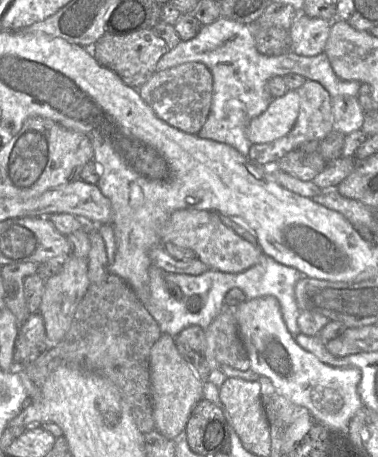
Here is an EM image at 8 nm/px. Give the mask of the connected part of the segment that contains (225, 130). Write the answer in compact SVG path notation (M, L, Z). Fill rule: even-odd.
M219 17L209 25L202 25L198 34L190 40L181 40L173 49L167 51L158 61L156 71L165 70L187 62L201 62L205 64L213 76L212 106L205 124L197 133L200 138L215 140L234 147L240 154L248 157L252 143L246 135L250 121L262 114L273 100L268 90L267 83L275 76L284 77L287 74L298 74L307 80L320 83L331 97L349 95L357 97L361 83L358 81L344 81L336 76L325 52L316 56L301 56L292 50L287 50L277 56L261 54L255 45L253 31L247 25Z

